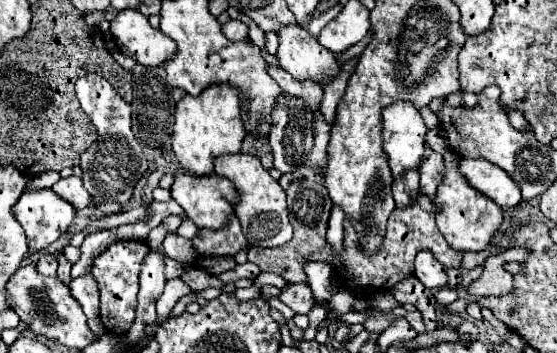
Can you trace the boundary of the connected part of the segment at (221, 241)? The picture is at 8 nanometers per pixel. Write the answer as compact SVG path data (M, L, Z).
M230 215L230 223L226 223L219 230L199 229L198 235L192 242L194 247L198 248L197 258L205 256L232 257L248 245L242 235L240 221L234 215Z

